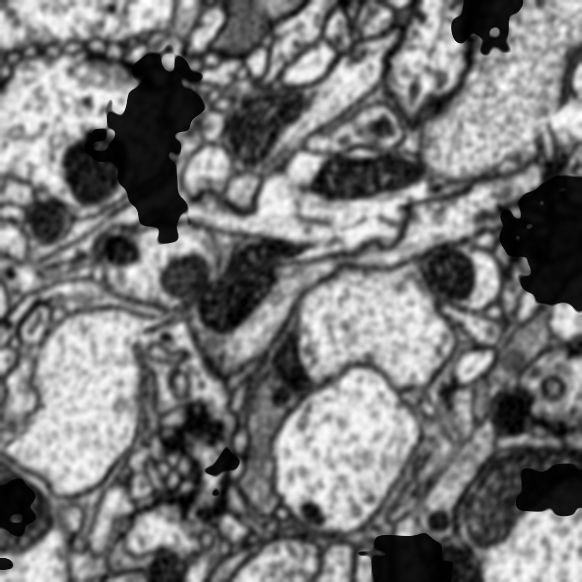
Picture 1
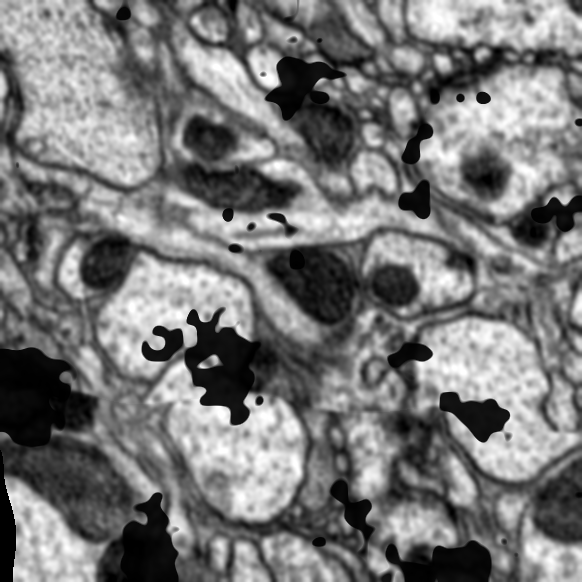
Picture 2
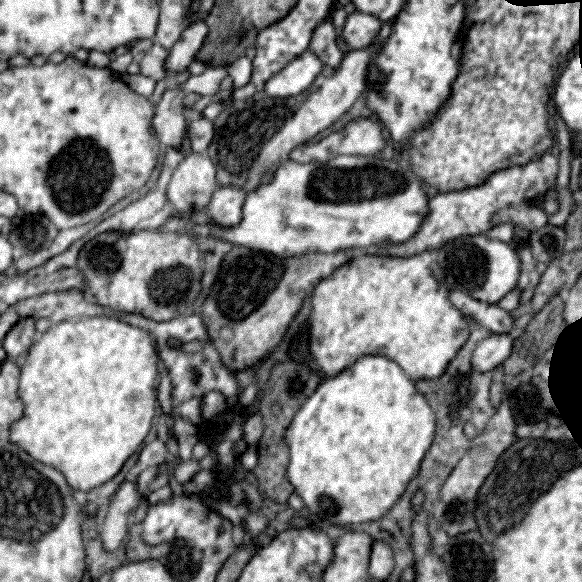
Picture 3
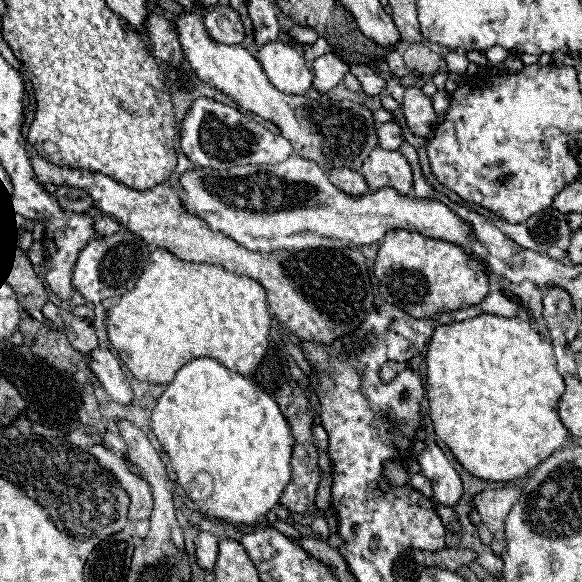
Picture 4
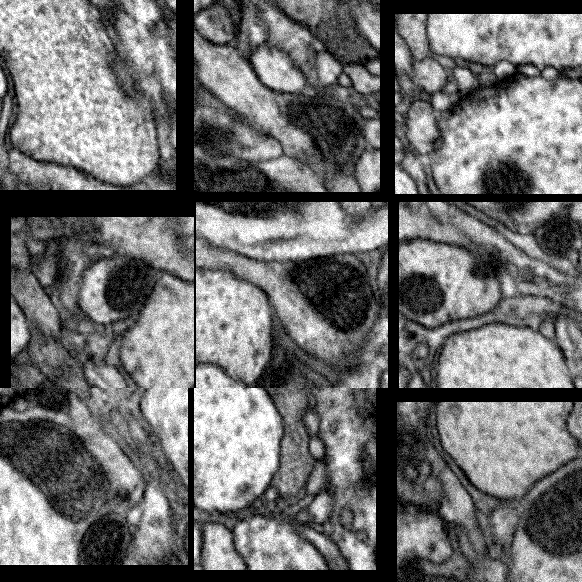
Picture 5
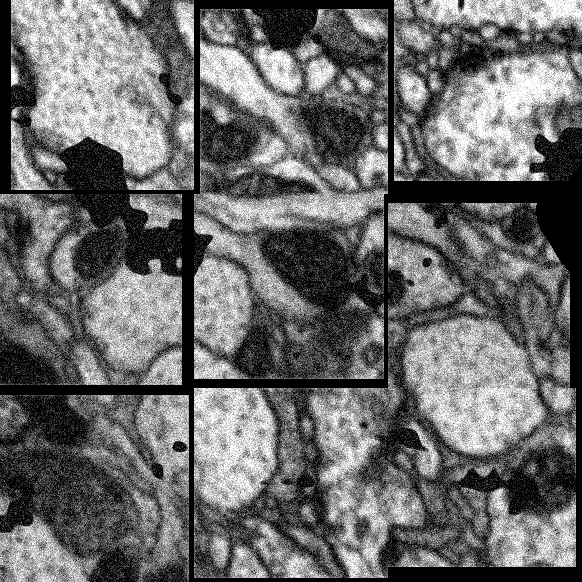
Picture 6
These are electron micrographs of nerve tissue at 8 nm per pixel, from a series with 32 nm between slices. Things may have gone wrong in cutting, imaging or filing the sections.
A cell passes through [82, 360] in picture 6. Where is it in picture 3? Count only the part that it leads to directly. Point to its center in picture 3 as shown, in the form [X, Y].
[495, 349]

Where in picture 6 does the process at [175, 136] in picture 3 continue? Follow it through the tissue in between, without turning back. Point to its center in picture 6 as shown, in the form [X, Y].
[415, 95]

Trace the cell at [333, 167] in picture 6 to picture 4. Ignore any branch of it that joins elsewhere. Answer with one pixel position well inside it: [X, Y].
[349, 182]

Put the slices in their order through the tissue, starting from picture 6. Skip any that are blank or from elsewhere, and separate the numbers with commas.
6, 4, 2, 5, 1, 3

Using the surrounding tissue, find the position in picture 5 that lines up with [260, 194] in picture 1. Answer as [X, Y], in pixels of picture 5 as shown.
[337, 211]

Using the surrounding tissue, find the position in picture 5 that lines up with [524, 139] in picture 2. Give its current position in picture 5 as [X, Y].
[545, 154]

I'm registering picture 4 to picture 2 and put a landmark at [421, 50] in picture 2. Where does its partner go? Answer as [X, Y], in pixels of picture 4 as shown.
[436, 51]

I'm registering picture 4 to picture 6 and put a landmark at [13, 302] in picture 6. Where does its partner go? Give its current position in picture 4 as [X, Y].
[38, 313]

